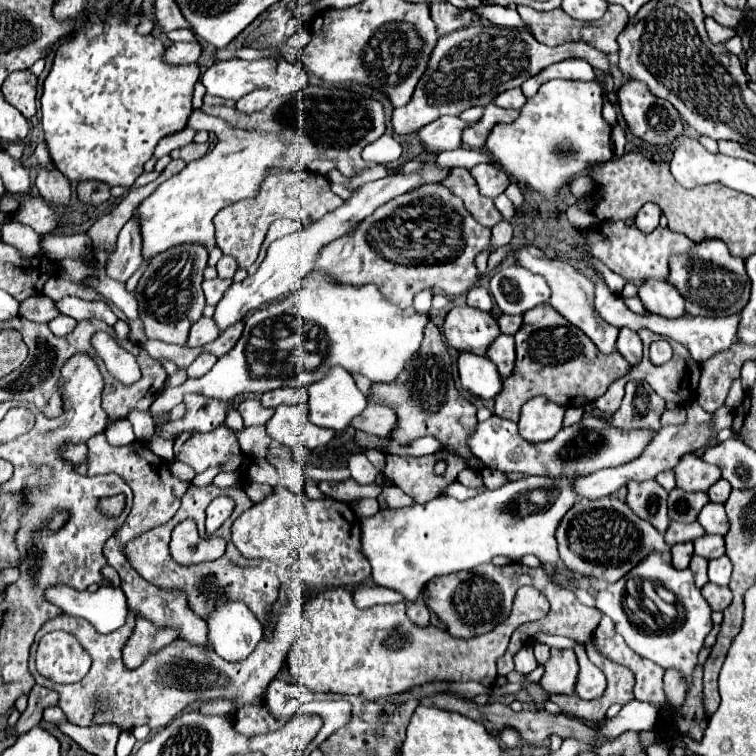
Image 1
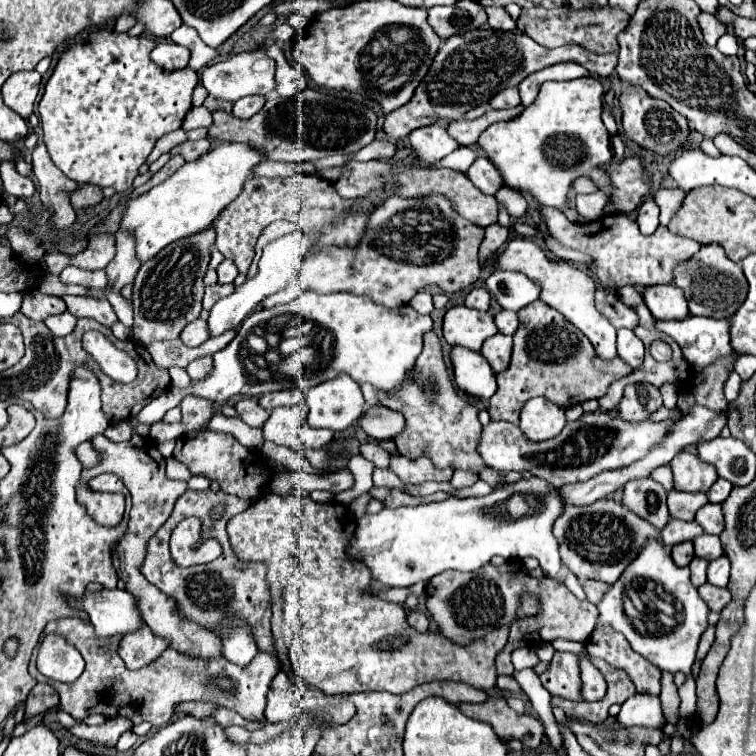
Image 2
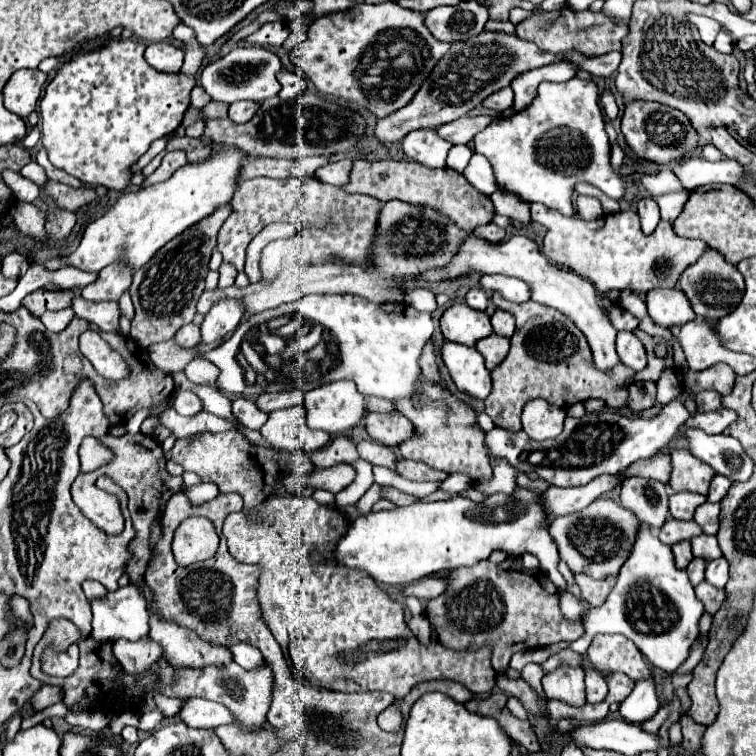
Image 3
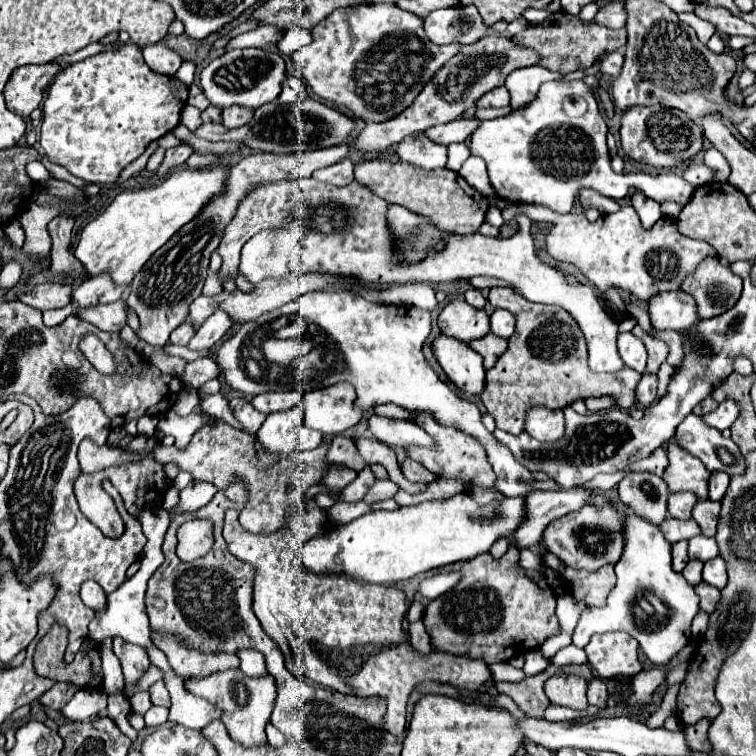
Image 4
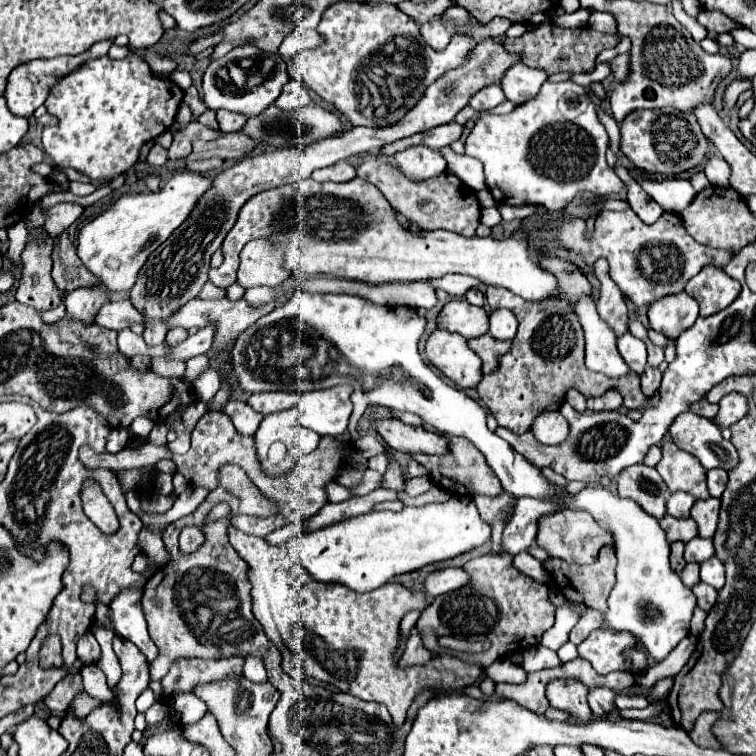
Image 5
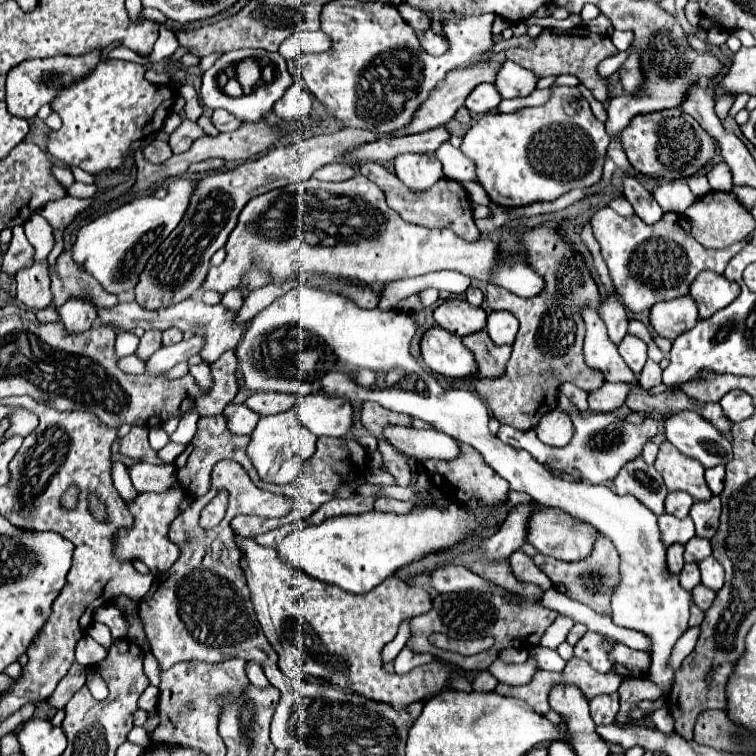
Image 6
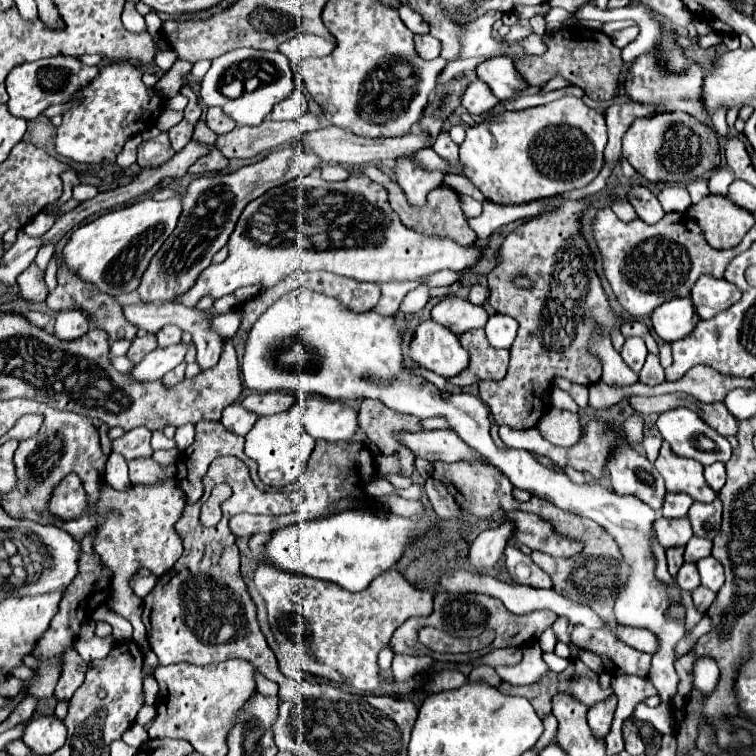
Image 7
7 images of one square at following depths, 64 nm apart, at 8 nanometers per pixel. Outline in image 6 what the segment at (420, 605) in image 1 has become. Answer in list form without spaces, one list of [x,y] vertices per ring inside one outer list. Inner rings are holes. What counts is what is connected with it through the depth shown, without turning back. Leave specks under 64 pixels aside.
[[[404,648],[398,656],[396,656],[396,660],[394,660],[394,670],[396,670],[396,674],[408,674],[412,668],[416,668],[416,666],[422,666],[422,664],[428,664],[428,662],[432,662],[434,660],[434,656],[432,654],[414,654],[412,650],[408,650],[408,648]]]

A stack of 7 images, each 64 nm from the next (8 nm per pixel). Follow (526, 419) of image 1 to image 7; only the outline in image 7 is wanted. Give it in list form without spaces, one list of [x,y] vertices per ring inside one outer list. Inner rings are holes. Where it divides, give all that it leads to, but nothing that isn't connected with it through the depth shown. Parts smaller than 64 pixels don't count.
[[[550,408],[538,422],[540,434],[556,446],[570,448],[580,442],[582,438],[582,424],[580,414],[560,408]]]

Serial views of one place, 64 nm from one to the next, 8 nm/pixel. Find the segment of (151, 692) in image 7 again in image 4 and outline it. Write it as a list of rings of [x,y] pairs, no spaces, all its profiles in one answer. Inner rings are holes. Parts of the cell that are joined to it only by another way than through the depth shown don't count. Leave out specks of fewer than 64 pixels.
[[[136,692],[136,694],[130,698],[130,704],[132,704],[134,712],[146,714],[148,708],[152,706],[152,702],[150,702],[150,692]]]

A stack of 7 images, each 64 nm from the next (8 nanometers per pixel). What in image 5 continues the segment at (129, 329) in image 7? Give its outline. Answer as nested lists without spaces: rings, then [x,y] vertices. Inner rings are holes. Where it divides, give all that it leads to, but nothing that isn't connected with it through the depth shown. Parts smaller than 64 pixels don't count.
[[[64,232],[60,236],[60,246],[52,252],[54,258],[54,284],[60,292],[68,294],[76,288],[94,288],[100,284],[100,280],[80,264],[76,256],[74,244],[68,240],[68,234]]]

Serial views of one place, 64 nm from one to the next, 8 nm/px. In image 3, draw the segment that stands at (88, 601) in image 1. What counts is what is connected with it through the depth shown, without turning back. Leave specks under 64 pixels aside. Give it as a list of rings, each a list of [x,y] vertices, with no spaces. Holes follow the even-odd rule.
[[[126,584],[114,592],[108,592],[104,598],[92,602],[92,638],[96,642],[114,642],[118,638],[126,640],[142,640],[148,636],[148,620],[150,614],[146,610],[146,596],[136,584]]]

